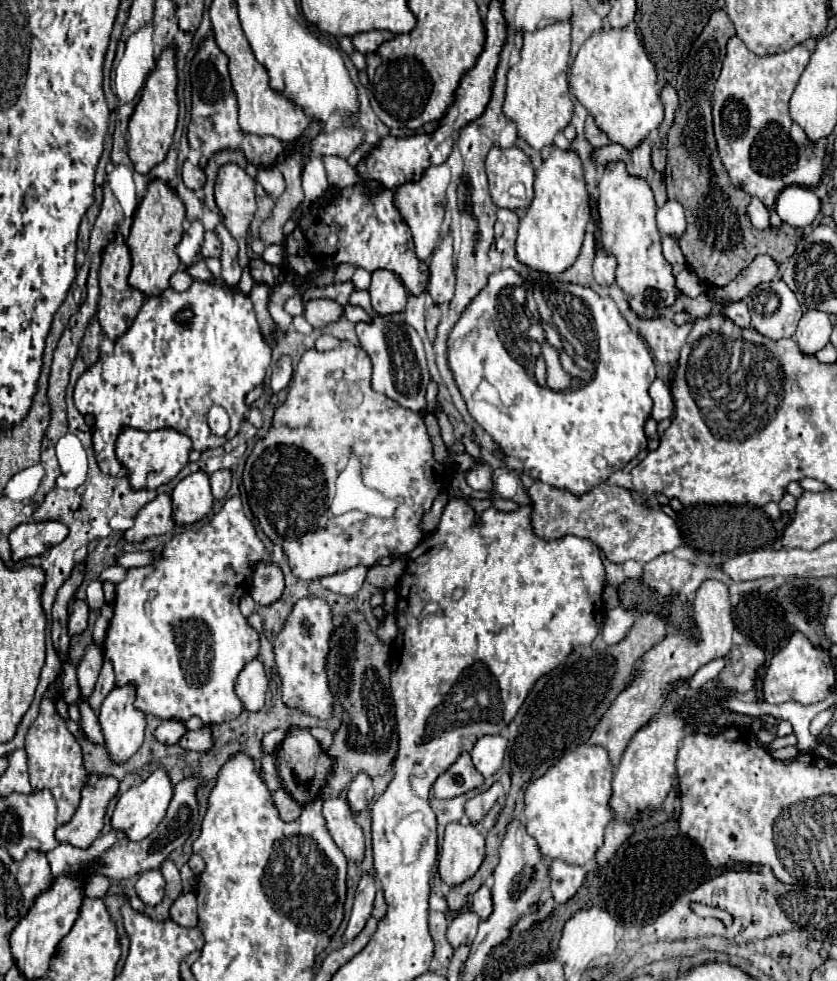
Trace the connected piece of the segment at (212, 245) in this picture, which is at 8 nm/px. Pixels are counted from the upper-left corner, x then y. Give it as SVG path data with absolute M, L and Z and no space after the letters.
M205 231L205 241L201 247L201 255L203 257L219 257L221 253L221 241L217 237L215 231Z

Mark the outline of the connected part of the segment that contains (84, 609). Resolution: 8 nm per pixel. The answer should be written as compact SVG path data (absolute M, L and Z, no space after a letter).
M75 599L69 613L69 635L83 633L87 629L87 621L89 621L89 605L85 601Z

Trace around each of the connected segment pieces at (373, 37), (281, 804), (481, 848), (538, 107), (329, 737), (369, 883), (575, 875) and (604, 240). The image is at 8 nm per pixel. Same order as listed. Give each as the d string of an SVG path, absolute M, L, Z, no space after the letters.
M371 31L371 33L365 33L365 35L355 35L353 37L353 45L357 47L357 37L359 37L359 41L363 39L363 41L369 41L369 43L365 43L365 47L371 47L371 49L367 49L367 51L375 51L383 41L389 41L389 39L393 39L393 33L389 33L389 31Z
M281 787L279 791L275 791L273 803L277 803L279 815L281 815L281 819L285 819L285 821L295 821L295 819L301 815L301 811L303 811L303 805L299 805L283 787Z
M449 823L439 851L439 877L449 887L471 879L485 857L485 839L473 823Z
M555 23L533 33L523 33L521 59L507 73L507 89L503 101L503 113L517 127L517 135L525 139L533 149L553 145L553 137L563 131L573 117L573 103L569 99L567 69L571 47L571 23Z
M313 727L313 729L309 729L309 733L319 741L319 745L321 745L323 751L329 749L329 745L331 745L331 741L333 741L333 733L331 733L331 731L327 731L327 729L323 729L323 727Z
M363 875L361 881L359 881L359 887L357 887L357 895L355 895L355 903L353 903L353 913L349 917L349 923L347 923L347 931L345 931L345 939L351 941L355 939L361 929L365 927L367 919L371 917L371 911L373 911L373 903L375 903L375 879L373 875Z
M553 859L549 865L551 877L551 893L557 903L565 903L571 899L585 879L585 871L579 865L567 865L565 861Z
M621 161L605 167L599 181L599 231L601 249L617 259L617 285L629 297L629 307L639 319L657 319L681 295L671 273L671 263L661 253L661 233L655 223L657 205L645 179L631 177Z

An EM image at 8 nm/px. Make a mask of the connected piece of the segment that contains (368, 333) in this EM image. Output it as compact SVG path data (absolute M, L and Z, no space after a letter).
M375 313L371 315L369 323L357 323L355 331L357 331L363 351L369 355L373 363L373 377L371 377L373 389L397 401L405 409L411 409L415 413L425 413L427 411L425 391L429 383L425 349L417 331L405 323L405 315L403 313L393 313L393 315Z

